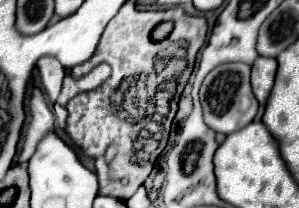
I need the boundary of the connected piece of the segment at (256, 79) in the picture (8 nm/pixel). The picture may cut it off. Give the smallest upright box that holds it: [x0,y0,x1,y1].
[251,56,277,106]

